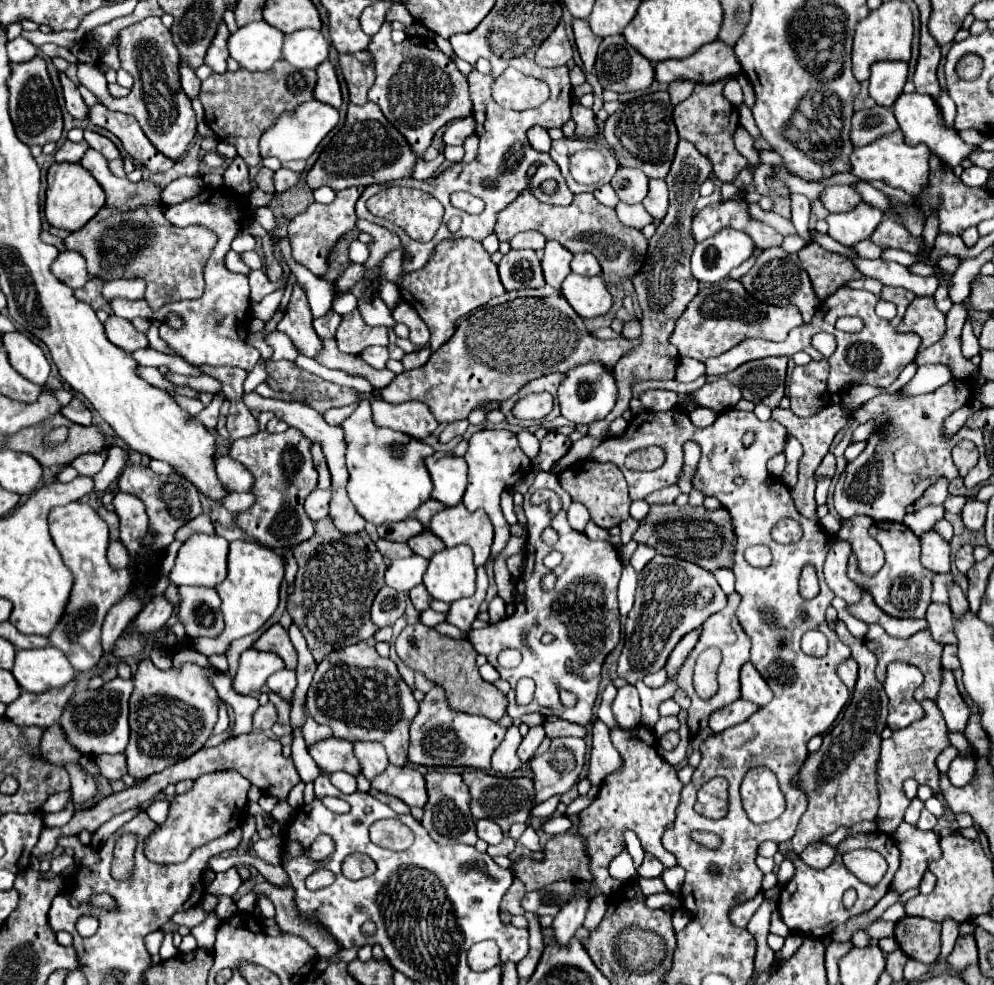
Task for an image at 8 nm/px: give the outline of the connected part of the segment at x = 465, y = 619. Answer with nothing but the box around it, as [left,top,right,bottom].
[448,568,488,632]

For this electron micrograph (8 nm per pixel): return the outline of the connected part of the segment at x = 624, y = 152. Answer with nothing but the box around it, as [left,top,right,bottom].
[604,92,678,178]

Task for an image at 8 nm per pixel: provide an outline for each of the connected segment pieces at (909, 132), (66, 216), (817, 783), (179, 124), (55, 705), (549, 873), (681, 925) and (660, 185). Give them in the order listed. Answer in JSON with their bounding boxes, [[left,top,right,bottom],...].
[[892,92,976,168],[44,162,106,232],[779,620,888,854],[77,16,196,160],[6,674,78,728],[510,832,590,890],[672,909,689,932],[644,180,668,222]]

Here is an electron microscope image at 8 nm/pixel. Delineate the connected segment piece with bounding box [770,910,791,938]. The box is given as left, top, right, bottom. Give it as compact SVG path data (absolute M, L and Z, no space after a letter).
M778 910L773 911L771 914L770 932L778 934L784 938L791 932L789 928L784 924L784 922L782 922L782 920L780 919Z

